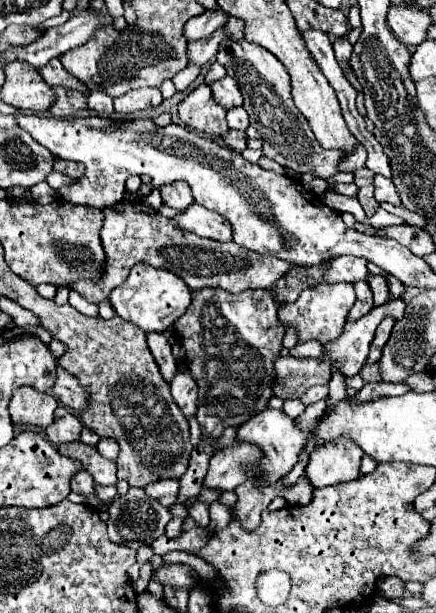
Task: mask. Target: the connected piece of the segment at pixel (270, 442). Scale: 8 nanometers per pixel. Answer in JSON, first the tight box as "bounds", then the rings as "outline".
{"bounds":[238,409,308,483],"outline":[[[264,409],[262,413],[254,415],[250,421],[246,421],[240,429],[238,429],[238,439],[240,441],[250,441],[254,445],[260,445],[262,451],[264,451],[264,459],[260,465],[256,465],[256,471],[258,471],[258,479],[270,483],[270,481],[278,481],[282,479],[284,475],[288,475],[294,467],[294,463],[298,461],[298,455],[306,443],[306,437],[308,433],[306,431],[300,431],[294,427],[294,421],[284,415],[282,411],[276,411],[276,409]]]}

